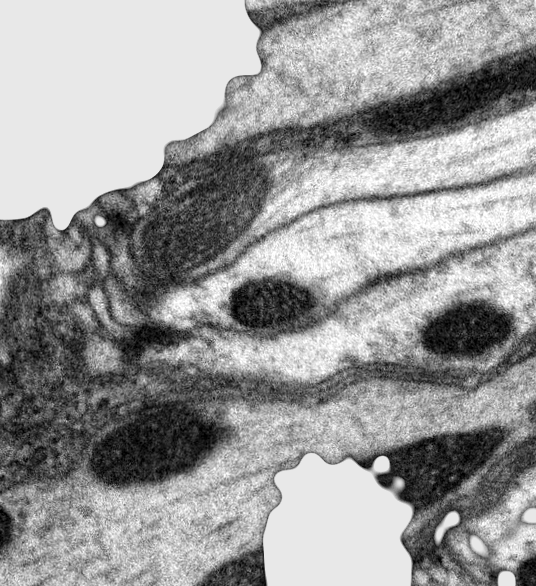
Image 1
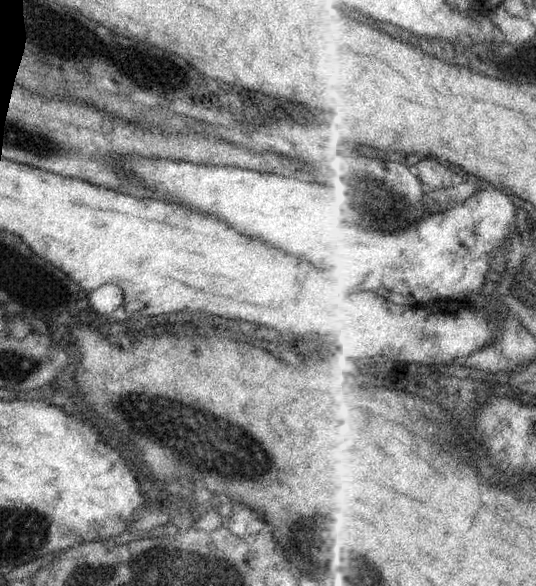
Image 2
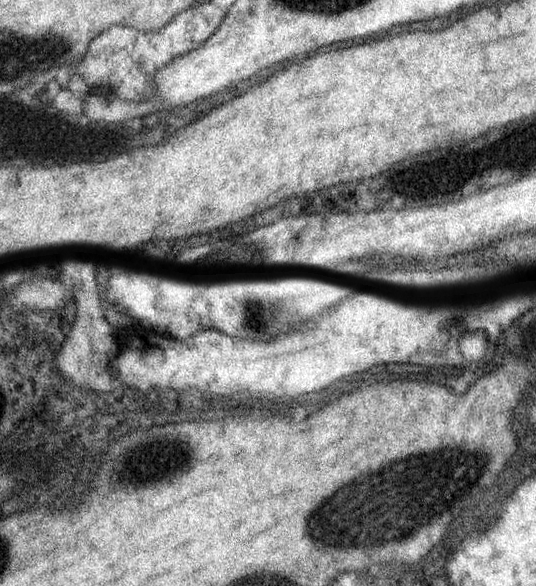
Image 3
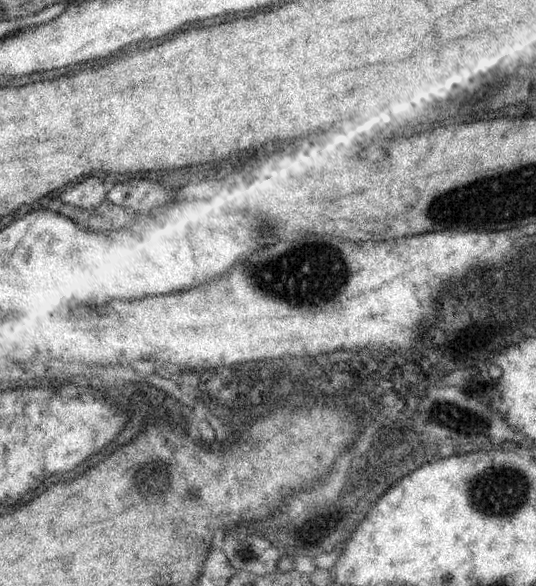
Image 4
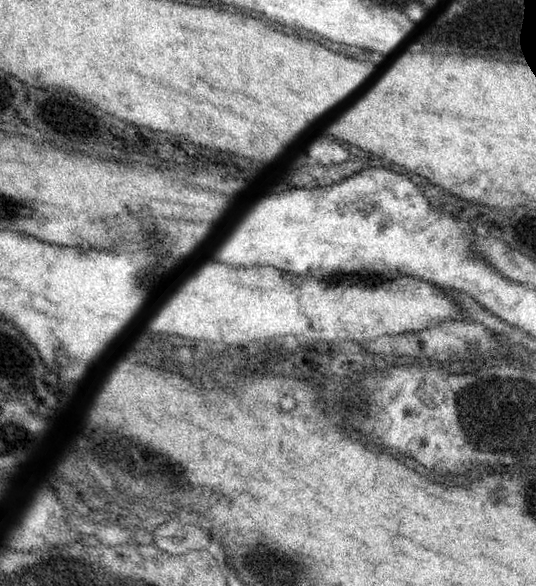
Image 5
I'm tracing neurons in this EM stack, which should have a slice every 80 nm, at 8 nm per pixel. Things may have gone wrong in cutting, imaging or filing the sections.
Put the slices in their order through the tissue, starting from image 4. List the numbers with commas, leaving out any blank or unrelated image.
4, 5, 2, 3, 1

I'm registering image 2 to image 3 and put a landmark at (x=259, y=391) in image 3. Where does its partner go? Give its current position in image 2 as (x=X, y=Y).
(x=325, y=328)

